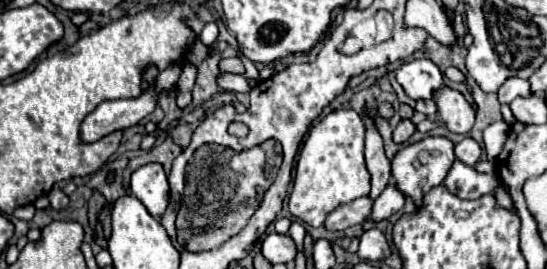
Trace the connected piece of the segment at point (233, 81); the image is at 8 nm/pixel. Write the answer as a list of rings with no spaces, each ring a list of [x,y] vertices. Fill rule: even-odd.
[[[220,74],[218,86],[224,90],[234,90],[234,92],[250,92],[247,80],[236,74]]]

